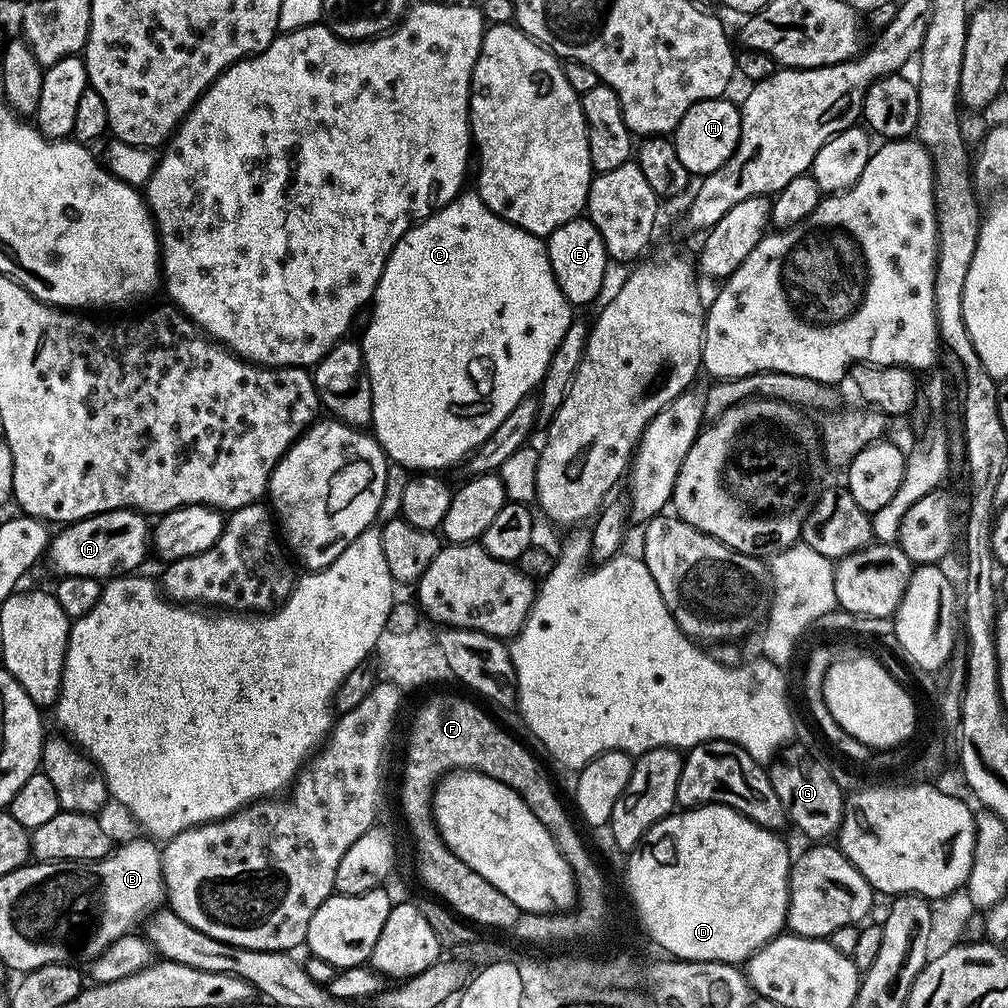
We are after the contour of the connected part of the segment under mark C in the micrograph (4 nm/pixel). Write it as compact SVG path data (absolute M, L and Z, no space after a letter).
M461 191L445 208L438 208L425 220L413 224L407 234L396 243L376 284L376 295L370 301L372 317L364 328L364 365L368 367L372 387L370 428L389 461L409 470L444 470L440 468L448 468L456 463L459 465L471 456L482 441L490 438L490 434L494 434L494 430L502 426L502 418L506 418L506 414L510 414L510 410L514 410L514 406L518 406L524 396L539 389L546 374L546 366L550 366L550 358L558 342L562 342L562 334L566 334L574 319L573 305L568 303L554 278L547 243L541 237L506 222L490 211L484 205L479 191L468 191Z

